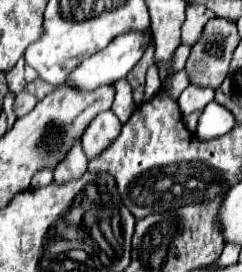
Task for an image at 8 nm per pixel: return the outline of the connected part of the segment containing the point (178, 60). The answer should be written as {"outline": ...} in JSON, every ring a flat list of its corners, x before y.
{"outline":[[180,44,180,46,178,46,178,50,174,52,172,68,174,68,174,70,182,70,182,68,184,68,184,64,186,64,188,54,190,54,190,48,188,48,188,46,184,46,184,44]]}

